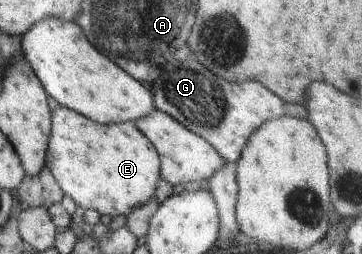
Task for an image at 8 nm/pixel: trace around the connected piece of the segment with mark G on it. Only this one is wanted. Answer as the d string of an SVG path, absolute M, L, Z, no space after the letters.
M196 59L186 61L170 61L164 73L153 83L153 105L156 109L171 115L192 133L202 137L220 154L226 163L236 163L249 137L265 121L294 115L308 117L308 111L296 103L284 103L270 89L266 89L258 81L230 83L214 77L208 69L204 69Z

